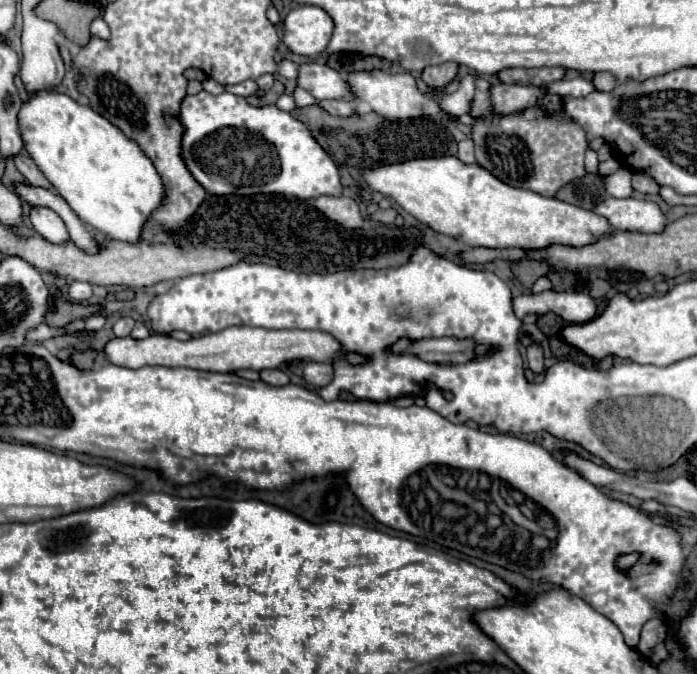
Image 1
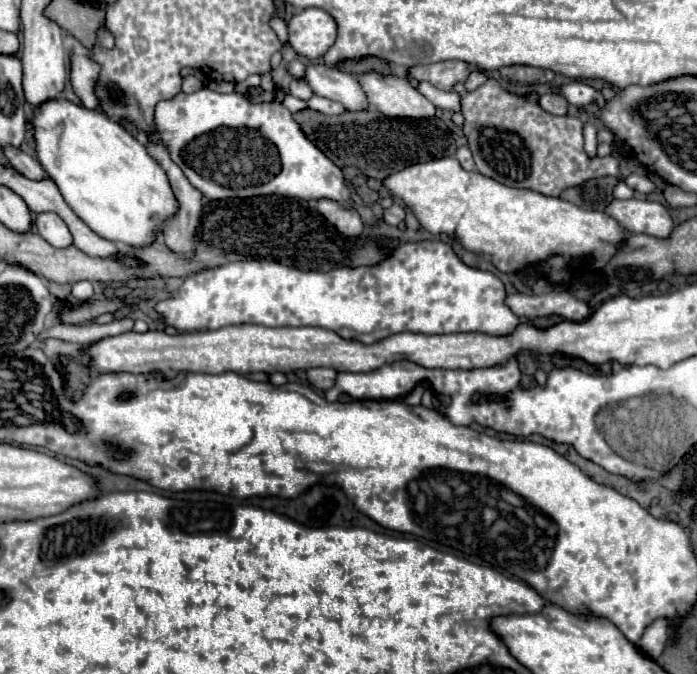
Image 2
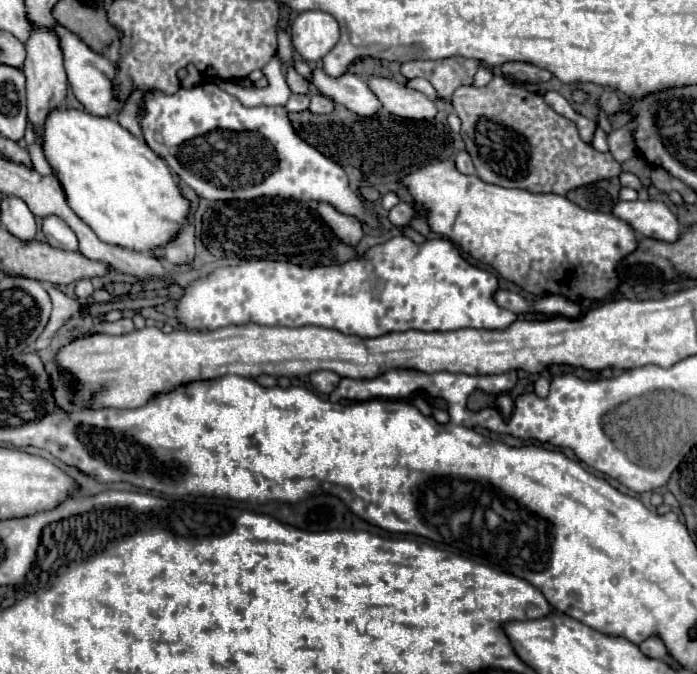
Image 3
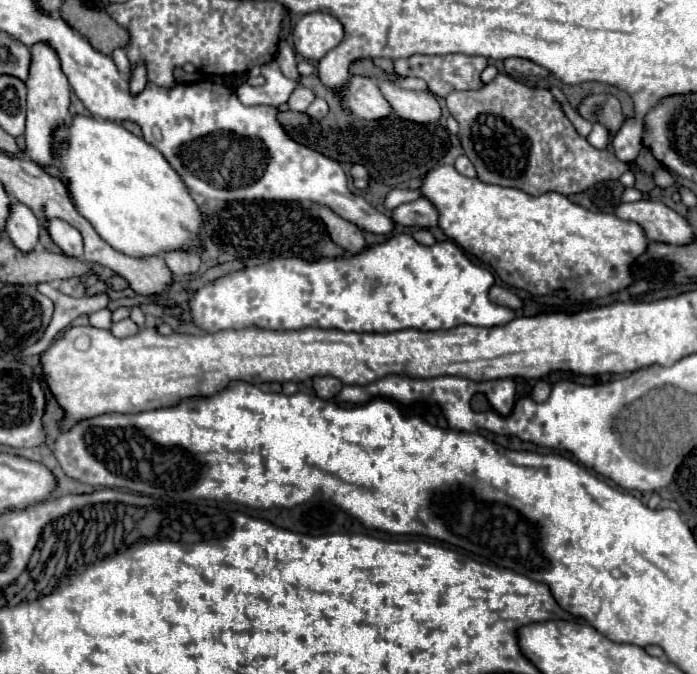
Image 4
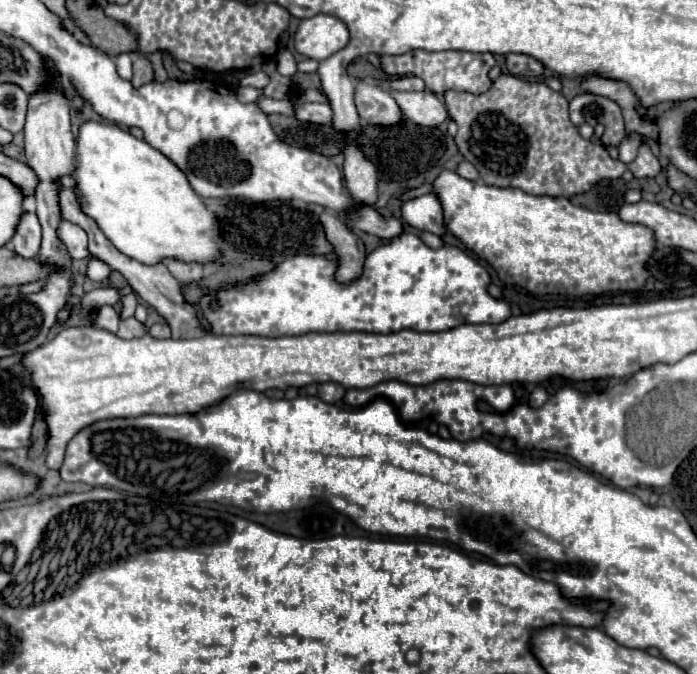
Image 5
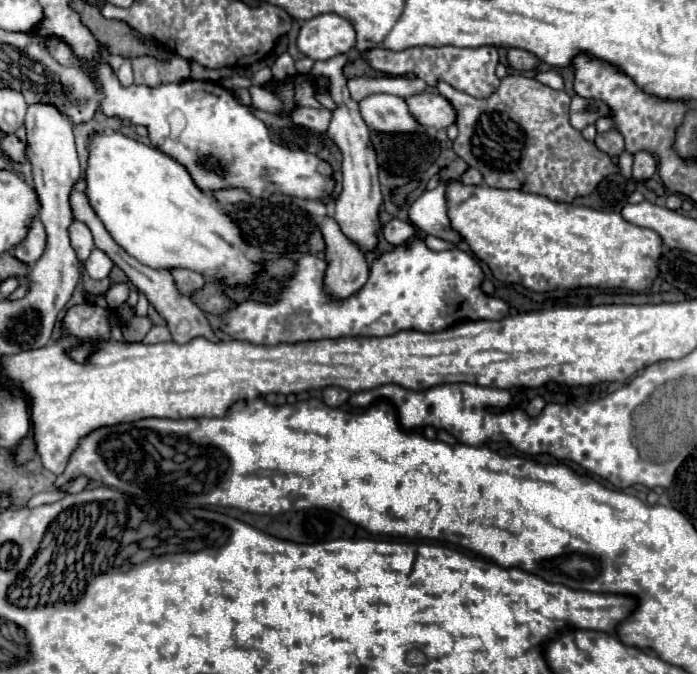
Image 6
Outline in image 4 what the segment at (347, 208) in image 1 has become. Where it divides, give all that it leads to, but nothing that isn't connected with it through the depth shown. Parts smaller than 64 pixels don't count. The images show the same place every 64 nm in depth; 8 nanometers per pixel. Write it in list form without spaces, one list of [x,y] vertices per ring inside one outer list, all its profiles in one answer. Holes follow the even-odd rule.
[[[320,206],[320,218],[326,224],[326,230],[328,230],[334,244],[344,248],[346,252],[362,252],[364,250],[366,242],[364,242],[362,230],[358,226],[346,222],[344,218],[334,214],[326,206]]]

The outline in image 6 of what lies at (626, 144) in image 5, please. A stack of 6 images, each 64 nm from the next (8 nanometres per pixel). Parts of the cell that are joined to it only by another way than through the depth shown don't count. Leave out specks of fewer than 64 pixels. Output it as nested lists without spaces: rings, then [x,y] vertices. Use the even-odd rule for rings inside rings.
[[[622,152],[622,154],[618,156],[618,168],[620,168],[620,174],[622,174],[622,176],[630,178],[630,174],[632,174],[632,154]]]

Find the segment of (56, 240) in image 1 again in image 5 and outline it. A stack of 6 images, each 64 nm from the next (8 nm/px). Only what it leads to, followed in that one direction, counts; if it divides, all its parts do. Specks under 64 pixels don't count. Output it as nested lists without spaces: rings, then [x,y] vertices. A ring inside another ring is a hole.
[[[64,220],[58,228],[58,236],[66,244],[66,248],[68,248],[70,256],[74,260],[82,260],[82,258],[90,256],[90,252],[88,252],[88,234],[78,224],[72,224],[72,222]]]

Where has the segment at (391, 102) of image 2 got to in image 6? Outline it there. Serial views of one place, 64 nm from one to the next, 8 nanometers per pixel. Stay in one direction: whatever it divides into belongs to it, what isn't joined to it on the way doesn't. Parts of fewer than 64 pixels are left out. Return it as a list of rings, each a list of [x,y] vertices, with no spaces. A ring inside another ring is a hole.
[[[422,92],[406,98],[410,112],[424,128],[446,130],[456,124],[456,110],[452,104],[438,92]]]

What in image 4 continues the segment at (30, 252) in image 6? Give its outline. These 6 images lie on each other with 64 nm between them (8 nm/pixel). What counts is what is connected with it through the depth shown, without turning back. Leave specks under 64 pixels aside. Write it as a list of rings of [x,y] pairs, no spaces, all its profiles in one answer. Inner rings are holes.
[[[14,202],[12,214],[6,224],[6,232],[12,244],[16,244],[16,248],[20,248],[22,252],[32,252],[40,238],[40,224],[36,214],[28,206]]]

